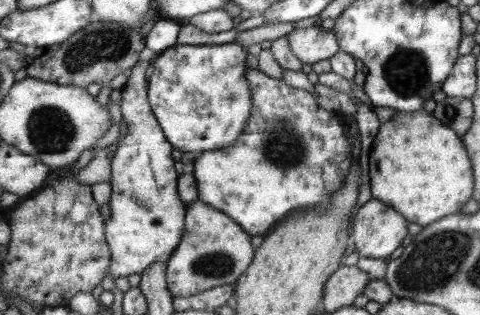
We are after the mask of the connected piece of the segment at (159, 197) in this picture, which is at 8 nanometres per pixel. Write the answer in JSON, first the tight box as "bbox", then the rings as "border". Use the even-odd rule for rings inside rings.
{"bbox":[107,47,186,280],"border":[[[144,47],[141,50],[140,60],[131,68],[127,83],[120,90],[121,100],[118,102],[122,116],[127,122],[127,133],[118,139],[119,145],[111,157],[111,197],[109,198],[110,218],[107,220],[107,238],[112,249],[112,262],[109,272],[114,280],[117,276],[130,276],[142,274],[158,261],[170,260],[183,236],[185,229],[186,204],[178,191],[179,174],[174,169],[171,141],[163,133],[151,109],[150,100],[147,98],[147,76],[151,66],[151,58],[156,52]]]}

